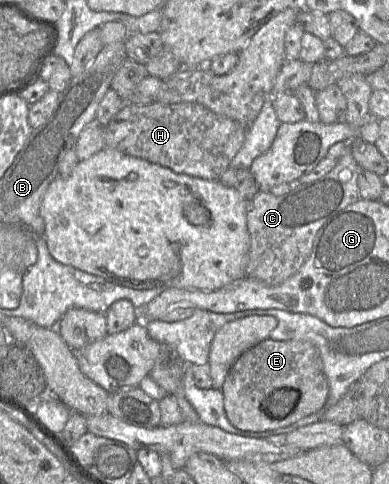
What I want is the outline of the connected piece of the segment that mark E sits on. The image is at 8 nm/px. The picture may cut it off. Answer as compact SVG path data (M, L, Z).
M266 339L244 352L232 365L222 386L230 423L248 432L287 427L326 408L329 383L319 350L301 340Z

